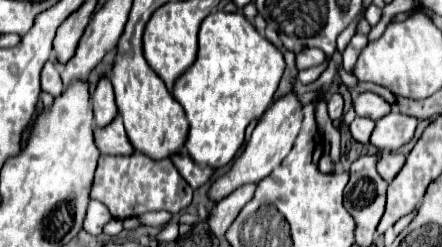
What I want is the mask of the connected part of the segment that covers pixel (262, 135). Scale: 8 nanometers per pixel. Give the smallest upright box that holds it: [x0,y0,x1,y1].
[210,90,304,202]

